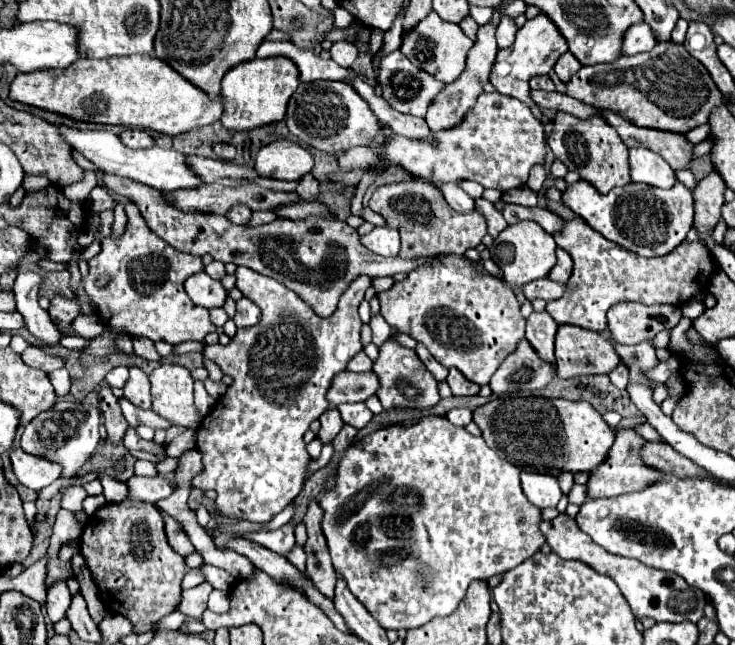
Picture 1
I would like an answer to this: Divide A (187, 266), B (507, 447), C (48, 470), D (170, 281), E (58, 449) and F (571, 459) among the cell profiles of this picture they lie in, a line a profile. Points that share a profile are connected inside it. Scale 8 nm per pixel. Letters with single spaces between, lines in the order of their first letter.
A D
B F
C
E

